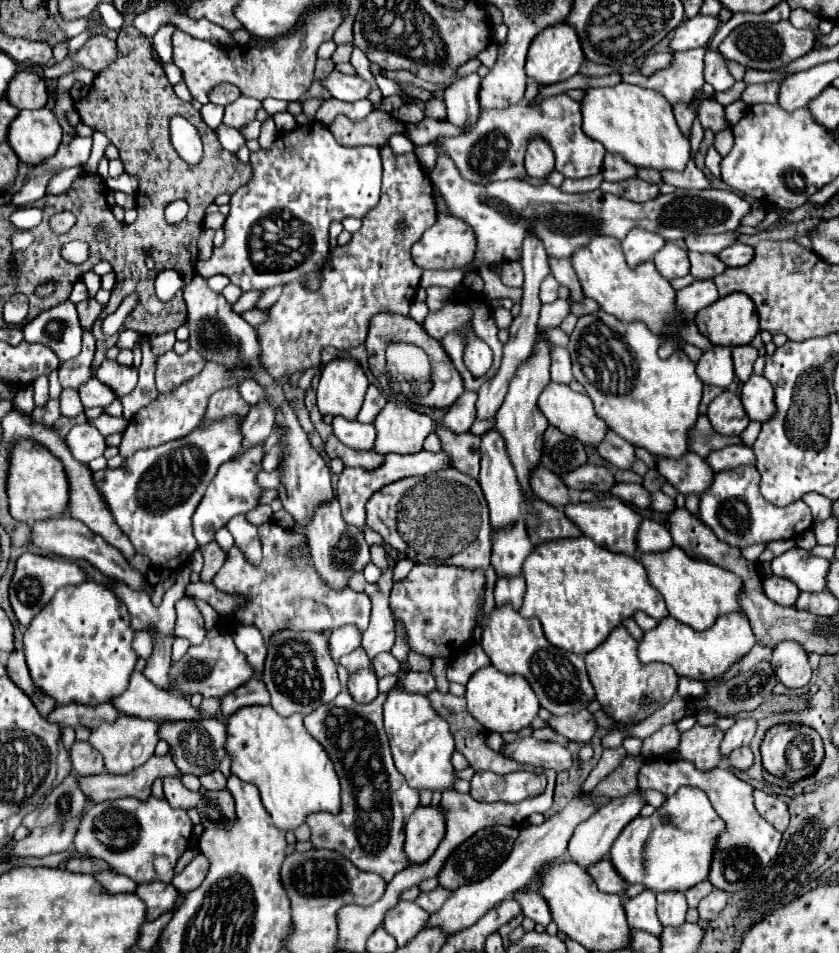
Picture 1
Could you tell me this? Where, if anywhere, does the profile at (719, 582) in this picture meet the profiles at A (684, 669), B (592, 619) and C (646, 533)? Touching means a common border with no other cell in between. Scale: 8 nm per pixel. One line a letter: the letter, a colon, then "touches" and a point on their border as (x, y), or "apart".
A: touches (702, 629)
B: touches (652, 585)
C: touches (656, 551)

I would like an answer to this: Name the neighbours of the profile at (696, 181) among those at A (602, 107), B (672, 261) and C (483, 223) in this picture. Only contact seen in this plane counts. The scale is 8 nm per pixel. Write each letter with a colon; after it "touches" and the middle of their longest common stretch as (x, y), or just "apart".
A: touches (679, 170)
B: apart
C: touches (694, 189)

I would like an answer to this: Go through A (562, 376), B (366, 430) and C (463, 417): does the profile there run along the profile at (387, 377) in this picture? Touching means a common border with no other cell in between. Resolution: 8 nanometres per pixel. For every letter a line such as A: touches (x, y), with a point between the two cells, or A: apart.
A: apart
B: apart
C: touches (455, 400)

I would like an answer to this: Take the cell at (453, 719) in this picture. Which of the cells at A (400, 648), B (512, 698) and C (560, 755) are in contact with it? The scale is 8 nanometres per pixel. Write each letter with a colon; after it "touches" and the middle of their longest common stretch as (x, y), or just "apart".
A: apart
B: touches (466, 706)
C: touches (516, 759)

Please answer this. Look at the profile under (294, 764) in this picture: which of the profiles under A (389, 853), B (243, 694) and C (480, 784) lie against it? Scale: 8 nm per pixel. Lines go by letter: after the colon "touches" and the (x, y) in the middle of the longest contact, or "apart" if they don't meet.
A: touches (334, 770)
B: touches (245, 707)
C: apart

